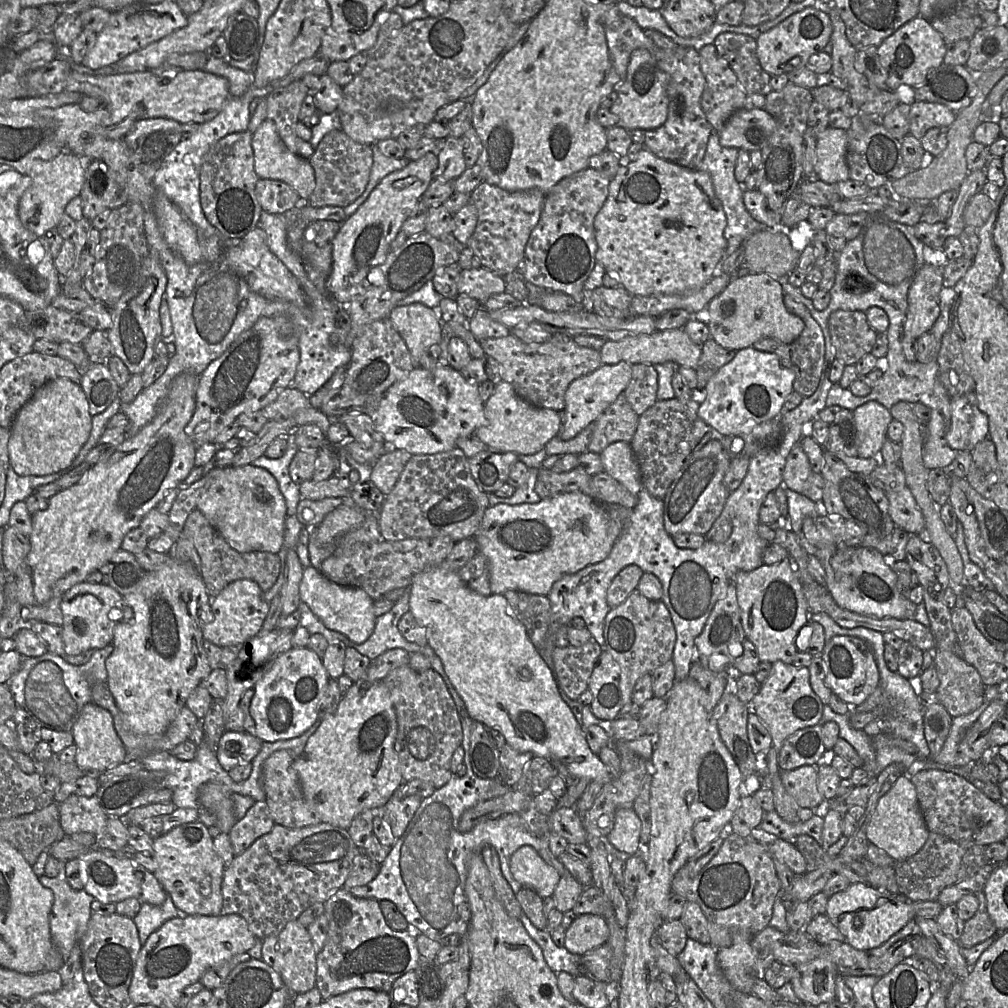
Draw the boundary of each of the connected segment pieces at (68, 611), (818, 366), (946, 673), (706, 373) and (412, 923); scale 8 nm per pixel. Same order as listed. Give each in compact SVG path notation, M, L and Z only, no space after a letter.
M80 582L62 596L60 604L63 623L62 641L65 655L79 654L86 650L97 650L113 644L116 624L126 619L124 597L108 584Z
M784 294L783 302L786 309L804 322L804 329L793 342L785 344L773 338L762 338L756 341L752 347L759 351L777 354L782 362L795 372L793 390L803 398L811 396L817 389L824 366L825 342L822 330L816 320L812 317L808 308L796 301L792 296Z
M933 650L940 684L936 695L952 717L969 714L985 701L985 685L978 671L955 652Z
M710 337L701 346L701 356L697 364L697 390L698 395L702 393L710 378L725 364L729 363L737 351L727 349L718 344Z
M457 708L457 711L462 725L461 746L464 749L463 762L466 767L466 774L463 777L453 774L445 785L436 789L429 797L422 799L405 832L389 850L388 856L380 866L378 875L368 884L350 890L357 898L371 898L378 901L389 900L393 902L409 923L409 928L412 929L415 937L422 933L436 941L441 941L451 934L459 934L462 937L466 937L471 918L471 909L464 888L470 860L473 855L481 853L486 846L492 846L499 856L502 874L516 895L522 886L515 880L510 869L511 855L521 846L531 846L536 851L544 848L544 842L540 842L540 839L529 833L521 813L509 813L499 818L485 821L475 826L469 832L463 833L459 831L459 820L467 809L475 807L478 803L485 800L503 795L508 791L509 787L498 777L486 779L474 773L470 761L470 736L473 719L470 715L467 715L465 710L458 710Z

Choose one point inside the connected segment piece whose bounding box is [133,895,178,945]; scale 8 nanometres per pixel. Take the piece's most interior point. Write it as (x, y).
(150, 917)

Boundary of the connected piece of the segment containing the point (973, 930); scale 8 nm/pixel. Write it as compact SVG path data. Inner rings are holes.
M982 891L976 893L978 897L978 910L975 915L964 924L963 933L959 940L961 947L973 947L990 937L997 935L998 929L991 919L986 905L985 894Z

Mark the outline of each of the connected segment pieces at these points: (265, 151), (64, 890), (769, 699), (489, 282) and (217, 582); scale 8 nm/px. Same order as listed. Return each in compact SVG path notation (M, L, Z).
M266 118L254 132L252 138L254 170L259 178L280 180L292 187L303 201L307 200L315 188L315 174L309 159L290 152L280 138L273 120Z
M60 860L59 873L55 877L47 877L43 874L38 877L40 883L53 892L54 902L50 912L50 931L53 945L58 949L65 962L73 947L80 944L83 935L86 932L88 921L92 915L91 903L94 897L88 894L84 889L73 889L66 879L66 865L67 861Z
M783 661L772 664L769 676L761 684L749 706L770 732L772 746L777 754L788 737L801 729L818 724L824 709L823 703L811 687L809 668L796 667Z
M483 267L461 270L457 285L459 295L467 295L479 303L506 292L504 278Z
M197 508L188 515L182 529L182 536L193 543L198 553L200 558L200 575L210 597L215 597L228 584L241 579L256 582L265 593L278 579L281 568L281 558L278 553L240 553L235 551Z

